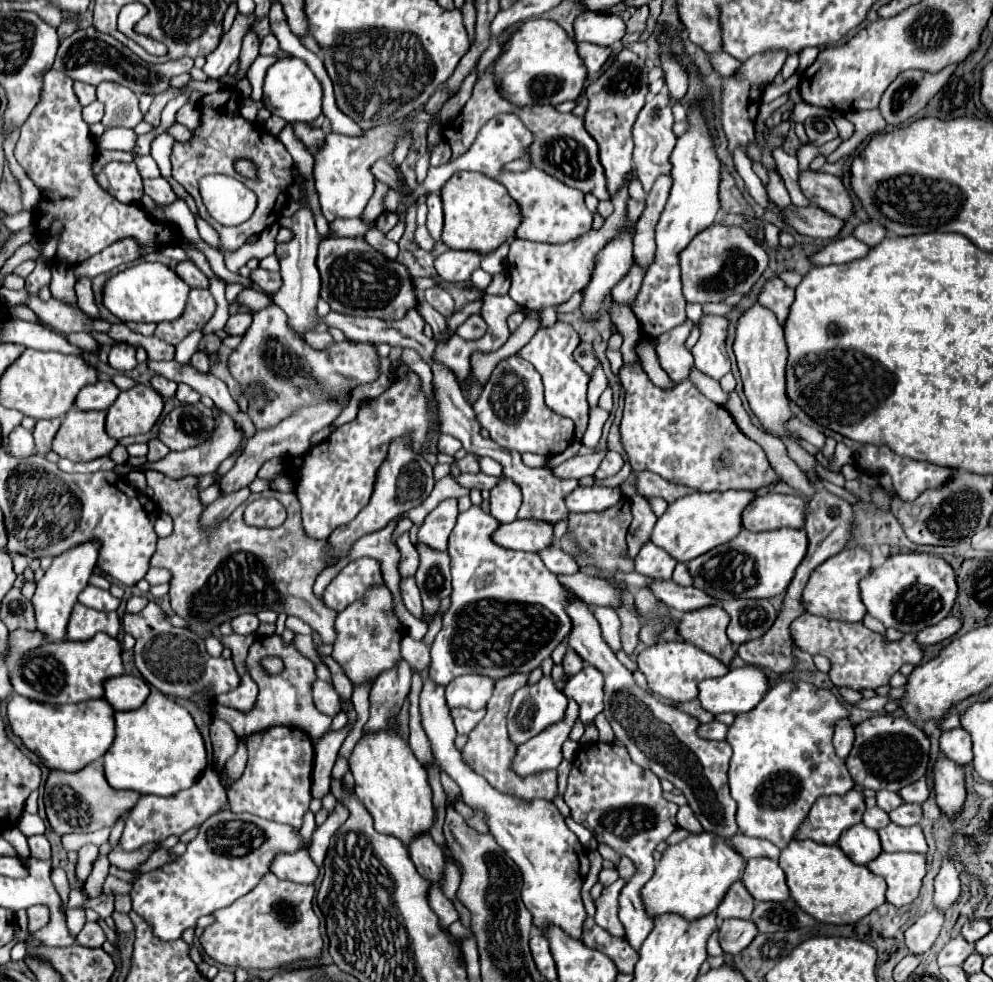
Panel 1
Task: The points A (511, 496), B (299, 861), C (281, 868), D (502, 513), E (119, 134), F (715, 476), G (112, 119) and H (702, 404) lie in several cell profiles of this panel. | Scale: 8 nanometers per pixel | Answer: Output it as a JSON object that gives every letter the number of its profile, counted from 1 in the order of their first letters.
{"A":1,"B":2,"C":2,"D":1,"E":3,"F":4,"G":5,"H":4}

